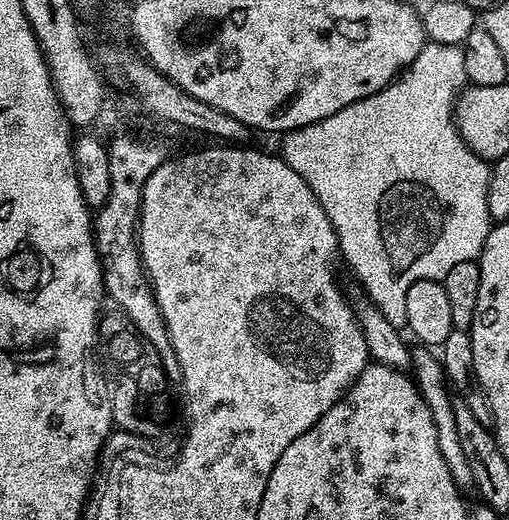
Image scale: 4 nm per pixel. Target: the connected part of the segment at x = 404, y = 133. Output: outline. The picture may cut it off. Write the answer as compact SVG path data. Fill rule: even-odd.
M427 41L421 47L417 59L413 59L413 63L404 69L390 85L384 87L380 93L369 95L357 103L349 103L349 107L341 107L341 111L312 125L290 130L282 134L281 137L283 161L289 167L293 167L293 171L297 171L297 175L301 175L301 179L305 179L305 183L309 183L309 191L313 191L313 195L317 195L317 203L321 203L325 215L331 221L332 230L339 240L341 257L347 260L348 267L355 272L356 279L363 284L370 304L378 308L381 315L385 315L389 323L398 330L402 330L407 324L405 295L409 291L409 287L413 287L413 283L417 283L421 279L442 281L445 275L449 275L449 271L453 271L453 267L457 267L457 263L476 260L483 252L483 245L487 242L487 236L491 234L493 228L493 218L489 211L489 199L487 198L488 162L484 161L482 157L478 157L467 146L455 125L455 103L459 100L459 94L463 92L467 84L463 46Z

